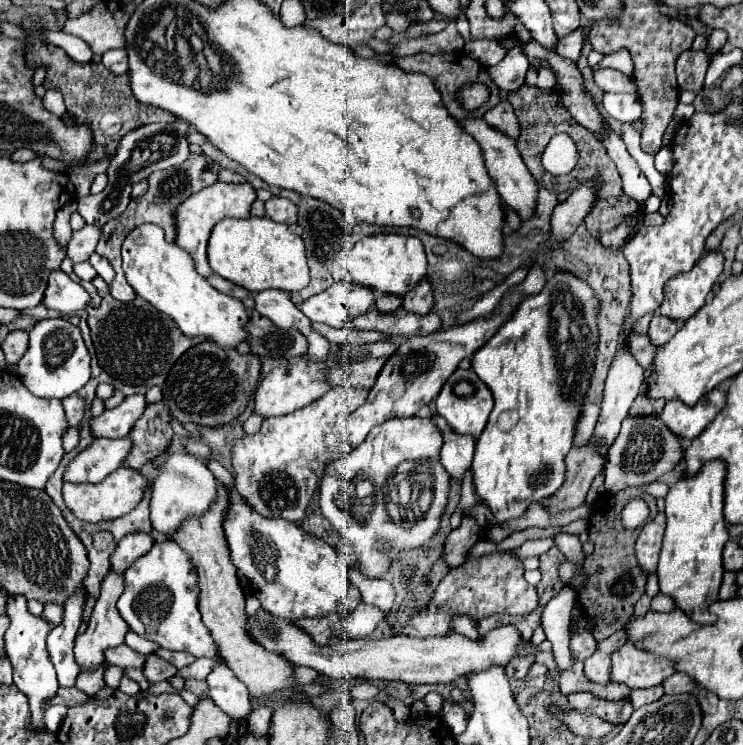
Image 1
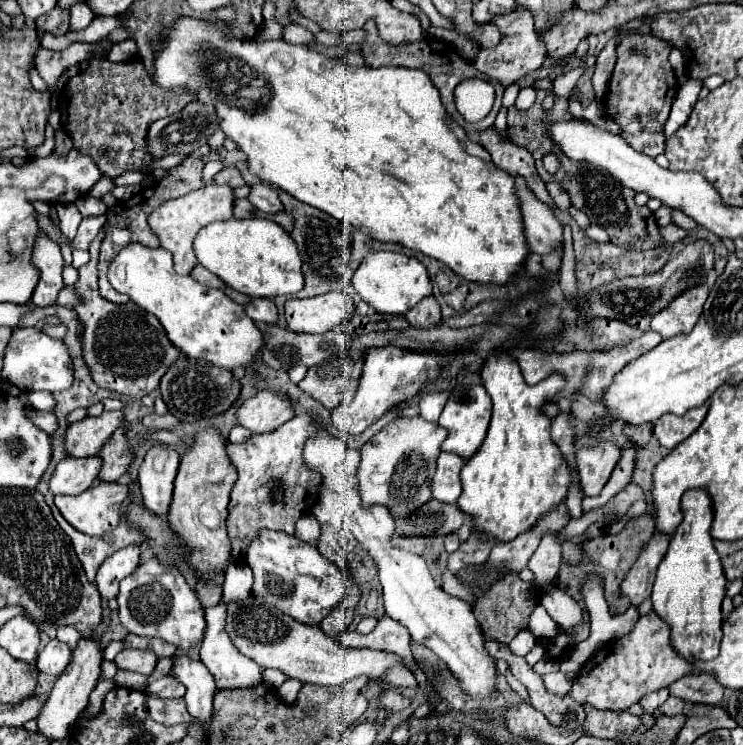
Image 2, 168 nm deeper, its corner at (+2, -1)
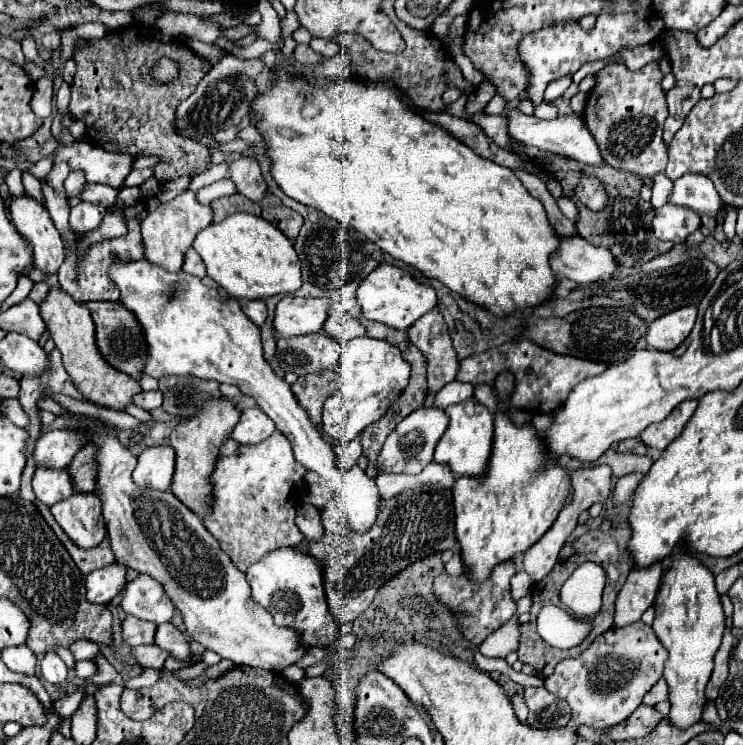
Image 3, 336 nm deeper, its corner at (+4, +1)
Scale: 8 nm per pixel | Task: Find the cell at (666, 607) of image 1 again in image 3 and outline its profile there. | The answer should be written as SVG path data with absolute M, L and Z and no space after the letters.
M636 621L622 629L608 629L576 657L560 661L544 687L564 699L572 709L572 723L608 729L626 721L642 703L642 697L664 673L668 651L658 643L654 629Z

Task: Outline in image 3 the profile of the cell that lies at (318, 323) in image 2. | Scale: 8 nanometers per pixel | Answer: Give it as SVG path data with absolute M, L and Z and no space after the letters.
M284 297L274 315L274 333L276 337L298 337L318 333L328 317L328 299L302 299L302 297Z

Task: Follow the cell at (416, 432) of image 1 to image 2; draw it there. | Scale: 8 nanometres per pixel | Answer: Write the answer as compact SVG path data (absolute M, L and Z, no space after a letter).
M398 417L370 437L360 449L360 465L356 471L358 493L364 509L384 505L396 517L410 515L432 499L432 477L436 459L446 439L446 429L438 423L428 423L422 417Z

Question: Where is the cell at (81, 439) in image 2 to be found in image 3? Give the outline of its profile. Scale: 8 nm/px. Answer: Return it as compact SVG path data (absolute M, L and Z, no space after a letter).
M68 429L48 431L36 441L32 453L34 465L46 469L64 469L72 461L72 455L76 455L76 451L86 445L86 439L86 435L72 433Z

